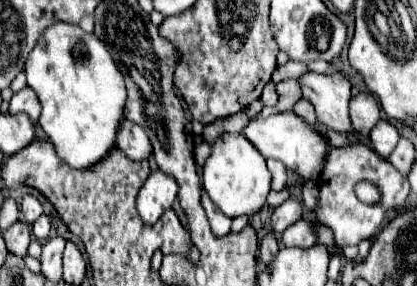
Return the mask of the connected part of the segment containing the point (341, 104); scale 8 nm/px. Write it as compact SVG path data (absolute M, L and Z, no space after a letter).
M307 71L301 75L303 97L315 107L317 119L335 131L351 131L349 123L349 99L351 83L341 73L319 75Z

